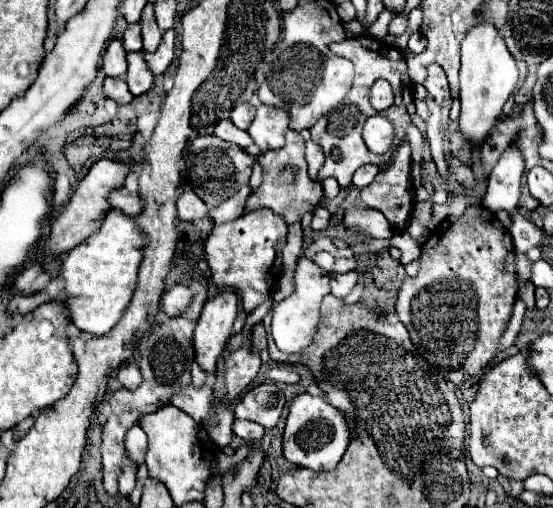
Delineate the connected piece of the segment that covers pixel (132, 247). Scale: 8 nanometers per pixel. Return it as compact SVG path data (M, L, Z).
M111 210L105 216L99 232L95 232L85 242L81 242L79 246L75 246L71 252L65 254L65 260L61 266L61 276L65 278L65 302L69 306L71 320L79 330L91 332L95 336L103 336L119 322L119 318L123 316L135 292L137 270L139 270L145 246L147 246L147 234L135 224L135 220L123 214L121 210Z

